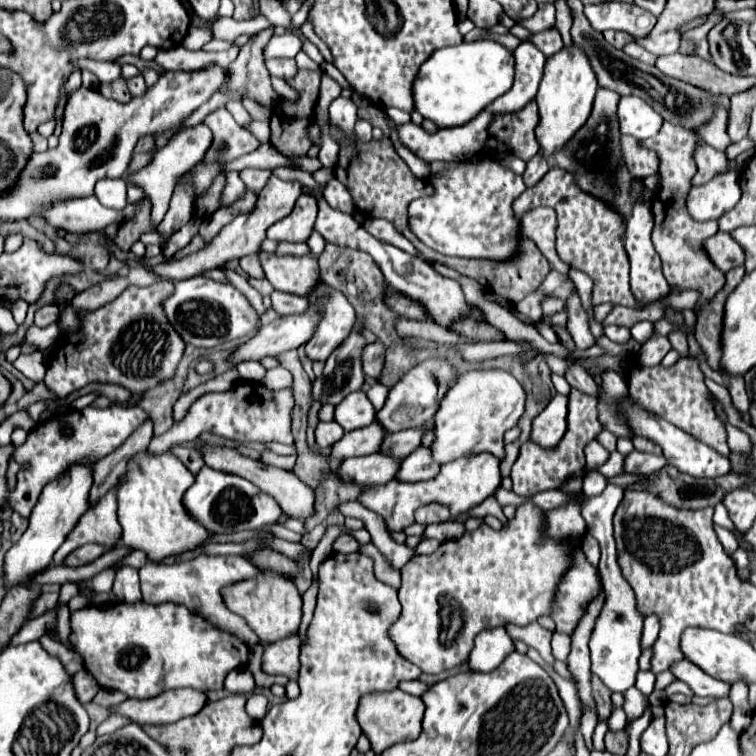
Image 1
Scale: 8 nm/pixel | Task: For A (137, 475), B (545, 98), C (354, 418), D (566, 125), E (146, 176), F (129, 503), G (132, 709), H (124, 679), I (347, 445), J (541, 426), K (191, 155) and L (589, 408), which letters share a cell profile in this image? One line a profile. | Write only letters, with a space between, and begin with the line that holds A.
A F
B D
C
E K
G
H
I
J
L

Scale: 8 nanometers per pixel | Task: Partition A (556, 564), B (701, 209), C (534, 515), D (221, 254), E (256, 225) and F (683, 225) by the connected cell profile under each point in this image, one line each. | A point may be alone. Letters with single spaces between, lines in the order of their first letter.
A C
B
D E
F

